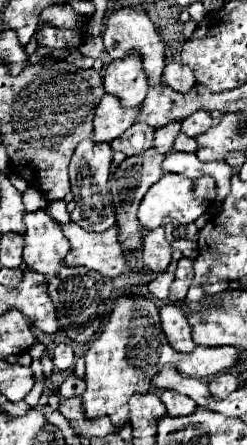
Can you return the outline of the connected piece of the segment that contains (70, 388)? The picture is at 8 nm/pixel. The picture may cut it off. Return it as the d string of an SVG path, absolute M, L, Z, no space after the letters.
M69 373L69 375L65 377L65 381L61 383L61 387L59 387L59 393L61 393L63 397L71 397L73 393L75 393L75 395L83 395L83 391L85 391L85 379L77 377L75 373Z

